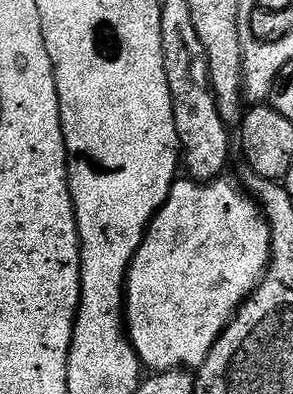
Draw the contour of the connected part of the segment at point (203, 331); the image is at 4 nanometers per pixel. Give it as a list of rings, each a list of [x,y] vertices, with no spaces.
[[[191,178],[177,179],[176,183],[172,185],[166,202],[161,206],[159,212],[156,213],[152,223],[149,224],[148,230],[144,234],[142,246],[137,250],[136,257],[132,259],[132,265],[128,267],[128,279],[124,290],[126,335],[128,341],[132,343],[136,357],[140,359],[141,365],[145,369],[152,368],[148,370],[151,370],[153,373],[174,372],[184,369],[199,370],[206,362],[214,342],[218,342],[218,338],[223,334],[224,327],[232,321],[240,305],[252,295],[252,291],[258,287],[264,278],[265,272],[268,271],[268,261],[272,255],[272,235],[268,229],[268,221],[264,219],[264,214],[261,212],[259,204],[251,196],[241,191],[239,187],[237,188],[228,181],[228,178],[217,178],[207,182]]]

